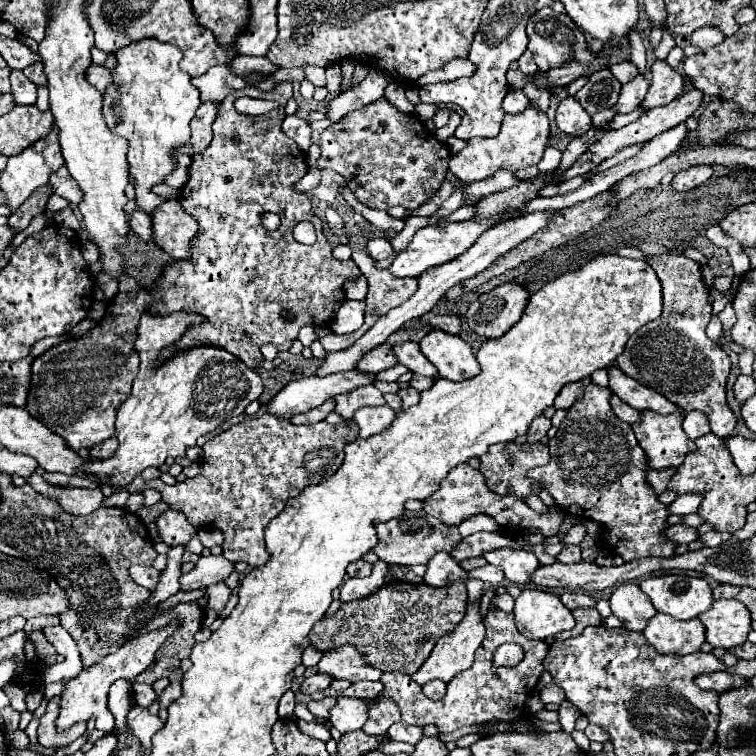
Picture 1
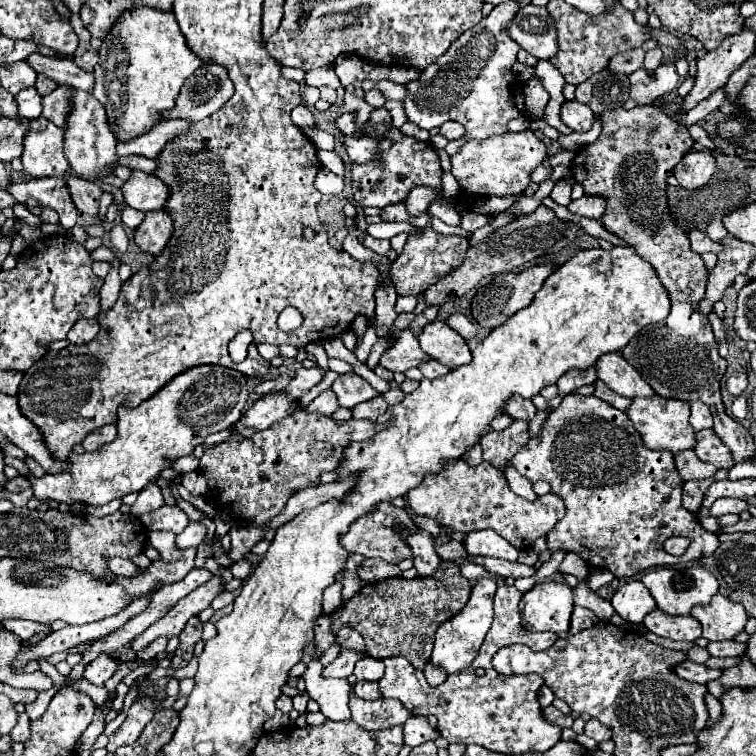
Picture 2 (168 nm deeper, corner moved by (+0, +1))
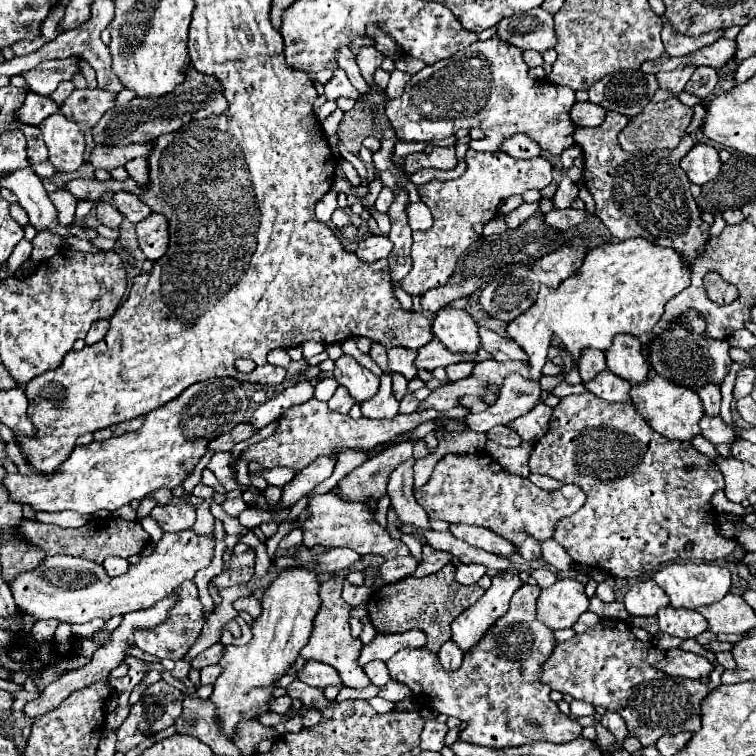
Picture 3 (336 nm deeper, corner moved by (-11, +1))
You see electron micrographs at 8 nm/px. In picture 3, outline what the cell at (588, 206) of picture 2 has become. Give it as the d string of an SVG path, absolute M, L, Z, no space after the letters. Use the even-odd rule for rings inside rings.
M554 209L554 211L550 211L550 213L544 215L544 223L548 223L550 227L554 227L556 231L572 229L574 225L582 223L584 219L586 219L586 215L580 209Z

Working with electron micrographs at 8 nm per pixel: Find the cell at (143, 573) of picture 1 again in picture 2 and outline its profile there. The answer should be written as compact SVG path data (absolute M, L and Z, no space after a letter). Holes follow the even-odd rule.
M109 559L107 561L109 569L115 573L115 575L121 575L121 577L129 577L129 575L141 575L141 567L137 567L133 561L127 561L127 559Z

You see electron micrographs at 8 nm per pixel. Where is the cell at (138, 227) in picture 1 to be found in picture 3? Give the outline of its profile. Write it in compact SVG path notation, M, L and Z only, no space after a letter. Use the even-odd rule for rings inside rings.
M120 191L120 193L114 195L114 205L132 223L138 223L138 221L142 221L144 217L148 217L152 213L150 208L136 195L125 191Z

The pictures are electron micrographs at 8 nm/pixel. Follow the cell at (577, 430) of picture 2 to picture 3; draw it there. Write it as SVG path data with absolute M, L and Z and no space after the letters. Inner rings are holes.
M584 391L582 395L568 395L564 397L558 407L554 407L554 415L550 421L550 431L534 445L532 455L530 455L530 471L538 473L538 475L546 475L552 477L560 483L574 483L578 485L584 493L586 493L586 503L584 507L580 507L574 515L564 517L556 523L556 531L554 531L554 539L566 549L566 553L572 557L574 563L586 565L586 567L594 567L594 569L602 569L612 577L622 577L622 579L634 579L640 575L652 575L654 571L658 571L660 567L668 565L668 561L716 561L716 559L726 559L734 549L736 549L736 541L734 539L724 539L718 533L716 527L716 511L710 503L712 495L718 489L724 489L724 477L720 473L720 469L716 467L716 463L706 457L706 463L698 465L700 457L706 457L702 453L698 453L692 443L680 443L680 441L672 441L672 439L664 439L662 435L656 435L656 431L652 431L652 427L648 427L648 423L644 423L644 419L640 419L636 407L632 405L632 401L624 401L624 403L608 403L596 395L592 395L590 391ZM690 459L698 459L698 461L690 461ZM686 545L692 545L692 551L686 551Z

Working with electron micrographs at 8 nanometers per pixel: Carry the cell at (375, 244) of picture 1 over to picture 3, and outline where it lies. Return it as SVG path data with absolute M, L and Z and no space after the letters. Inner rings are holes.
M370 235L368 239L360 241L360 245L356 249L356 255L364 263L374 263L378 259L386 259L390 251L392 251L392 243L390 243L388 237L384 237L384 235L378 235L378 237Z

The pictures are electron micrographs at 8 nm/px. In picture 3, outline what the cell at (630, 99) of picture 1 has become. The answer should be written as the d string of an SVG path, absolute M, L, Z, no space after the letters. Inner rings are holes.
M680 65L674 71L658 73L656 79L658 79L658 83L660 83L662 89L670 89L674 93L682 93L682 89L688 83L688 79L692 77L694 69L696 69L696 65Z

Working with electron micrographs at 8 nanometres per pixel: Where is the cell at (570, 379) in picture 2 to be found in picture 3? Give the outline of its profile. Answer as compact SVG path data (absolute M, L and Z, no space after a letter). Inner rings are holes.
M584 351L584 355L580 357L580 363L578 363L578 369L580 369L580 375L582 375L582 381L590 381L594 379L600 371L606 369L606 357L602 351Z

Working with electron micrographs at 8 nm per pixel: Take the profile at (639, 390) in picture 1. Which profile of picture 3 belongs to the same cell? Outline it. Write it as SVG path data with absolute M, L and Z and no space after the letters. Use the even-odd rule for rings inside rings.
M616 335L612 347L608 347L606 353L606 365L608 369L630 381L640 383L648 379L648 361L642 353L642 341L634 335Z

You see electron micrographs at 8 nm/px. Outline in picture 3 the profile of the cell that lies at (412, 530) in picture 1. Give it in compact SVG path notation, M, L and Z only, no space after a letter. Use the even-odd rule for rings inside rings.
M324 493L324 495L308 495L308 519L302 523L302 533L304 533L304 547L316 547L322 545L326 549L332 547L348 547L354 549L360 555L380 555L384 559L394 559L394 557L404 557L410 555L408 547L398 541L392 539L388 535L386 529L382 529L376 521L374 521L374 513L368 509L366 503L346 503L338 497L334 497L332 493Z

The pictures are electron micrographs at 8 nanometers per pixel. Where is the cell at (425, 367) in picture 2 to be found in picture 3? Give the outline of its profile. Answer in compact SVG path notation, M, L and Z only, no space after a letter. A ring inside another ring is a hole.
M462 361L462 363L448 365L448 367L446 367L446 371L448 371L448 379L450 379L450 381L466 379L468 375L472 375L472 367L474 367L474 361Z

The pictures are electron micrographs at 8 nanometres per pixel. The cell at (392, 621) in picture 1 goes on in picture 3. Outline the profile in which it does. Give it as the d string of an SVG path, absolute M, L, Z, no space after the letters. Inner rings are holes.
M444 565L438 573L426 577L406 577L398 583L388 583L376 589L376 595L368 603L368 615L380 633L402 633L410 629L420 629L428 635L426 649L440 651L440 647L450 639L450 623L472 603L484 595L478 585L460 585L454 581L454 565Z

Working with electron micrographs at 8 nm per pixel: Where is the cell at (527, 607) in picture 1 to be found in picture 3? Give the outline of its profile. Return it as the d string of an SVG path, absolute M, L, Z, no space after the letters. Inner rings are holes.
M558 579L552 587L542 589L538 597L538 619L550 629L572 627L586 609L584 583L576 579Z

